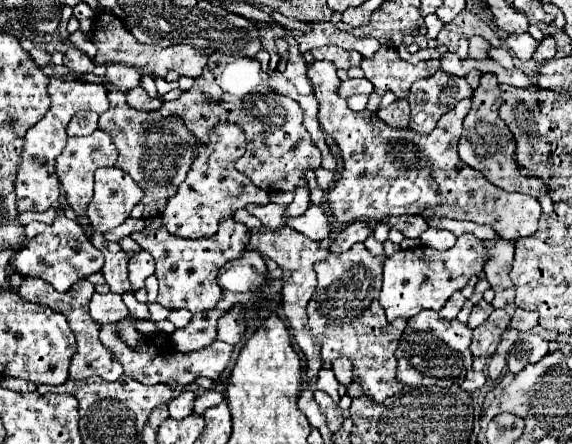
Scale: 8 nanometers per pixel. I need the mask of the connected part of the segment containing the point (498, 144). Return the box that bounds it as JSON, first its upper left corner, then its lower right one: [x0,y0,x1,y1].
[458,73,548,197]

